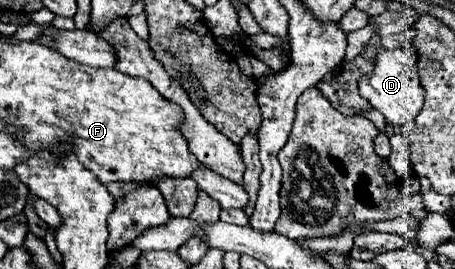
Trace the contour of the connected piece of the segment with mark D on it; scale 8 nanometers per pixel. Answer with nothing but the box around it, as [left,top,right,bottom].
[358,47,424,127]

